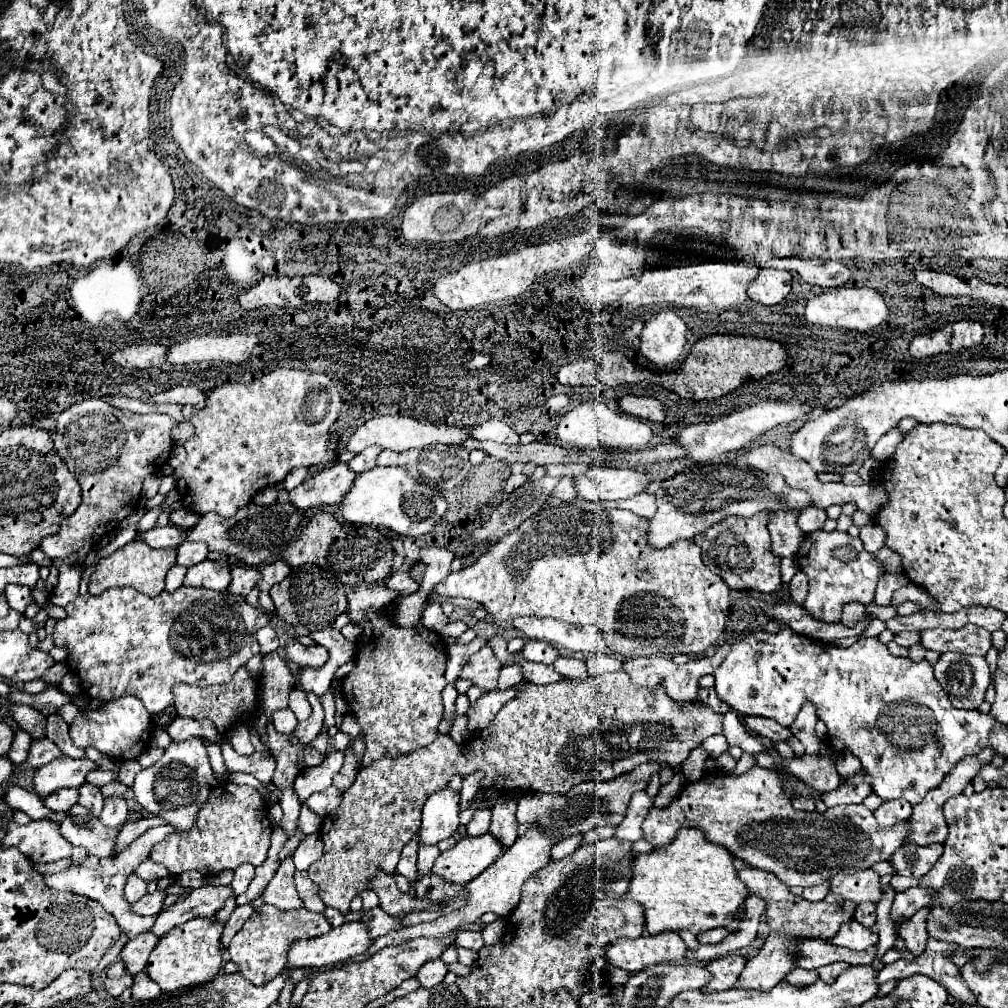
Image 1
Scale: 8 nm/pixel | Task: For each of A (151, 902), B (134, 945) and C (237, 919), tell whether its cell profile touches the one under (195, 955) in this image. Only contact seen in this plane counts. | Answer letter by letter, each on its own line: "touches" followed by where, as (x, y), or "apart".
A: apart
B: touches (150, 952)
C: touches (222, 936)

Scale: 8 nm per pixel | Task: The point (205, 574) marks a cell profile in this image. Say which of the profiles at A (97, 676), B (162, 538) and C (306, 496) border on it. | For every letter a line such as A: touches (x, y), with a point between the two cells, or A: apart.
A: touches (205, 588)
B: apart
C: apart

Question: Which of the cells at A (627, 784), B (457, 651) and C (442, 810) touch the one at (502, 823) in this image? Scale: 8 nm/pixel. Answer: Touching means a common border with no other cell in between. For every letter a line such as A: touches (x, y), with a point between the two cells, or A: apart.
A: touches (515, 813)
B: apart
C: apart

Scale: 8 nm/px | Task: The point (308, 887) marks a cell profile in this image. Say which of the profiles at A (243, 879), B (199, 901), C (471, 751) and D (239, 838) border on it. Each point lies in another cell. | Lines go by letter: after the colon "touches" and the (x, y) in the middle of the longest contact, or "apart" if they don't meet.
A: apart
B: apart
C: touches (318, 888)
D: apart

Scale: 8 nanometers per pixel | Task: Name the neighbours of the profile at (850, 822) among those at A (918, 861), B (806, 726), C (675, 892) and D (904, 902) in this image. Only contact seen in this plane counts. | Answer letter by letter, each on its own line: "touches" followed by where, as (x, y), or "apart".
A: touches (895, 851)
B: apart
C: touches (705, 838)
D: apart

